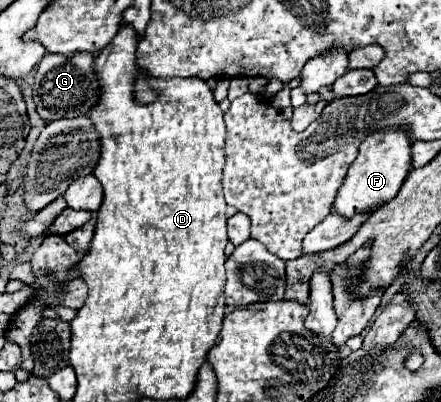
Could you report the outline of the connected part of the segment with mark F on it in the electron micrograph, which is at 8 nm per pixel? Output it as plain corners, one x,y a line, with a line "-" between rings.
387,128
369,134
359,146
359,156
349,166
347,178
337,192
333,210
343,216
353,216
355,212
377,208
395,198
411,172
411,144
413,142
409,140
409,132
405,128

